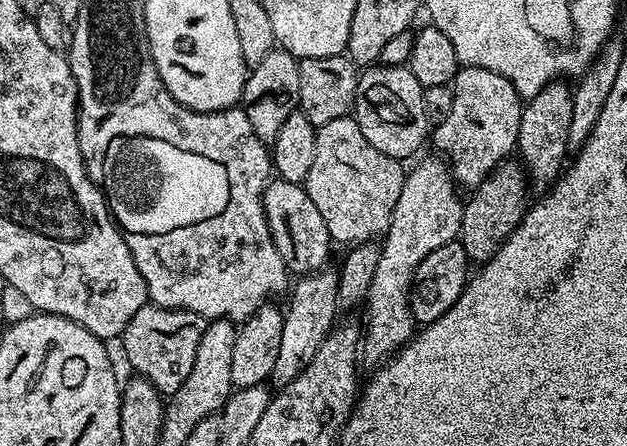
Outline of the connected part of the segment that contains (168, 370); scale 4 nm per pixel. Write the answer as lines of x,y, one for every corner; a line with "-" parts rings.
146,304
130,316
122,335
124,354
135,373
154,384
161,396
171,396
186,384
190,368
194,368
194,356
198,353
198,343
202,340
206,320
189,310
171,310

